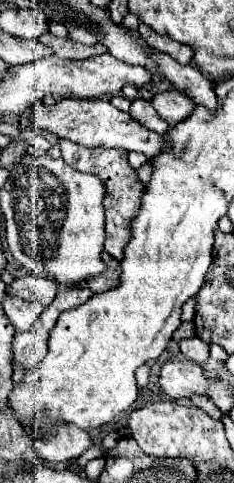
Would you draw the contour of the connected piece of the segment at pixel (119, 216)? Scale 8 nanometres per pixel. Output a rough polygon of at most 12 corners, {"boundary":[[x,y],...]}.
{"boundary":[[58,139],[62,159],[106,187],[106,243],[122,259],[146,185],[124,149]]}

